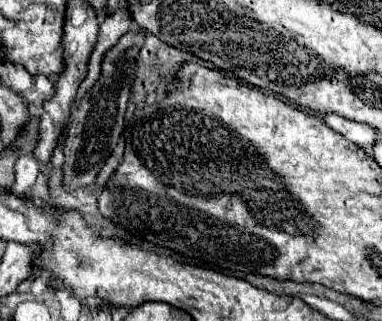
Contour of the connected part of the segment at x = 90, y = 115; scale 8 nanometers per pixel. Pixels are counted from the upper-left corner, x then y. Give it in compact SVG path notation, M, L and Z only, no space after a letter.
M143 30L127 32L119 38L119 42L109 48L101 60L101 78L93 84L91 90L79 100L77 108L71 114L69 134L63 144L63 190L71 192L95 182L101 166L113 154L113 148L123 130L123 116L127 110L127 102L131 96L133 80L135 80L135 64L139 58L139 50L145 42Z

